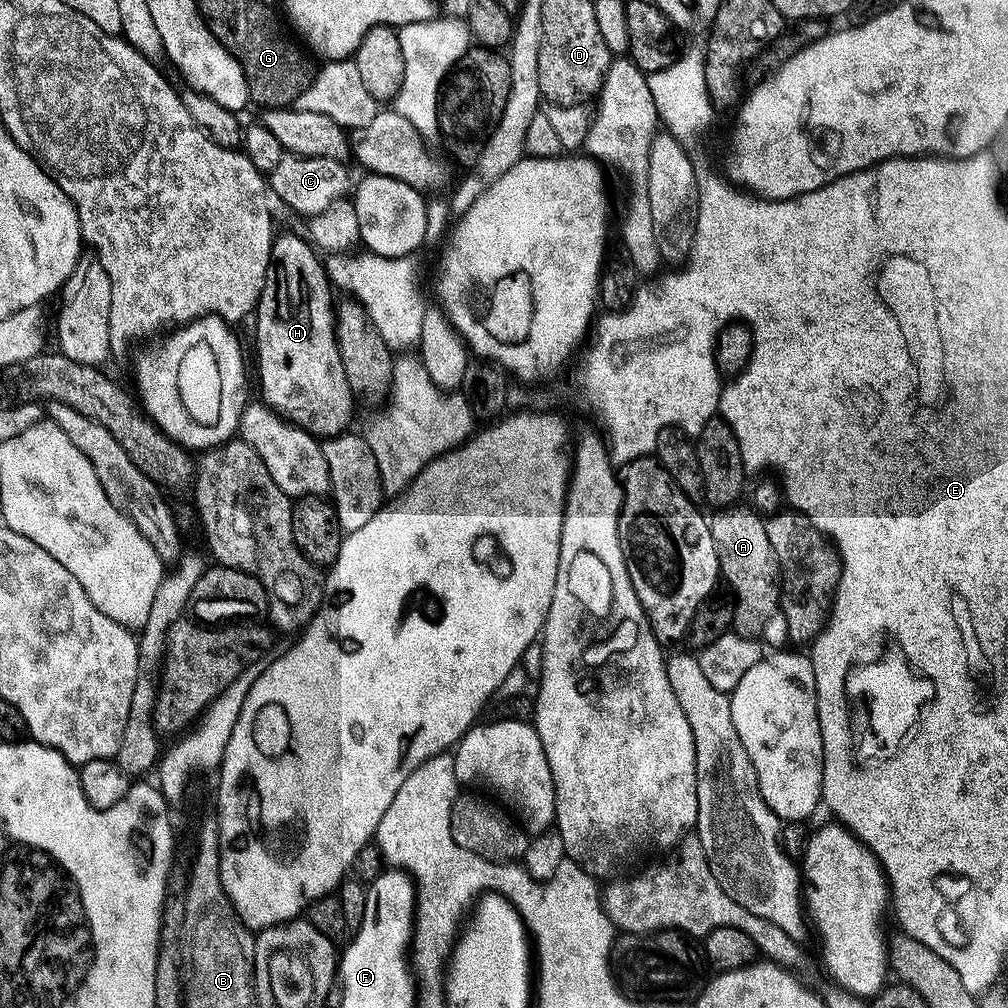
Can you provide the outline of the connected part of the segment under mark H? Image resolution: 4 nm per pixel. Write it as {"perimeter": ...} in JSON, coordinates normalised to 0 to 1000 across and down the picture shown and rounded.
{"perimeter":[[[282,230],[270,239],[270,262],[266,265],[266,275],[262,281],[262,287],[258,298],[254,302],[252,318],[254,317],[254,365],[258,368],[258,389],[261,400],[265,401],[275,413],[281,413],[288,421],[304,427],[314,435],[326,435],[340,430],[345,420],[349,417],[349,396],[351,390],[345,381],[343,371],[339,367],[339,355],[335,351],[333,342],[333,315],[331,313],[331,297],[329,298],[330,283],[325,277],[325,267],[320,257],[316,258],[314,247],[301,233],[293,234],[290,230]]]}

